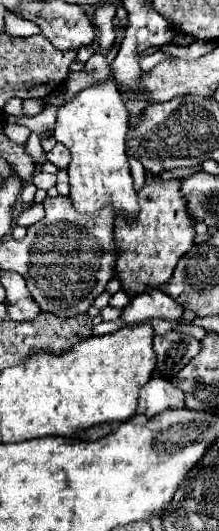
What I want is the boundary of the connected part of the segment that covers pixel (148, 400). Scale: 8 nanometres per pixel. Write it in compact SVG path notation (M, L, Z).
M153 376L139 392L137 412L155 416L167 408L183 408L183 406L185 406L183 392L177 386L173 386L171 378Z

